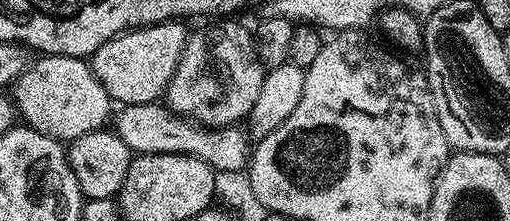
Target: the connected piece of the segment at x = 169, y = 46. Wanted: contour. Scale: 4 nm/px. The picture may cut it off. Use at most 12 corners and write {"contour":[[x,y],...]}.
{"contour":[[181,20],[108,38],[91,56],[114,103],[158,101],[187,37]]}

